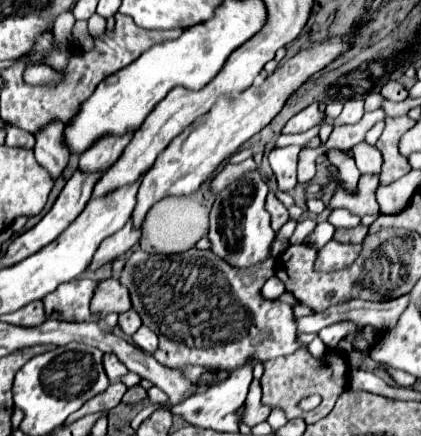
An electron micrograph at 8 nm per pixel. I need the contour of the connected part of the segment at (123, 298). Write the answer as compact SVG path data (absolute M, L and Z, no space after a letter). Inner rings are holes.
M116 279L100 281L96 287L96 295L92 297L92 311L104 319L110 313L124 313L130 309L128 289L122 287Z

